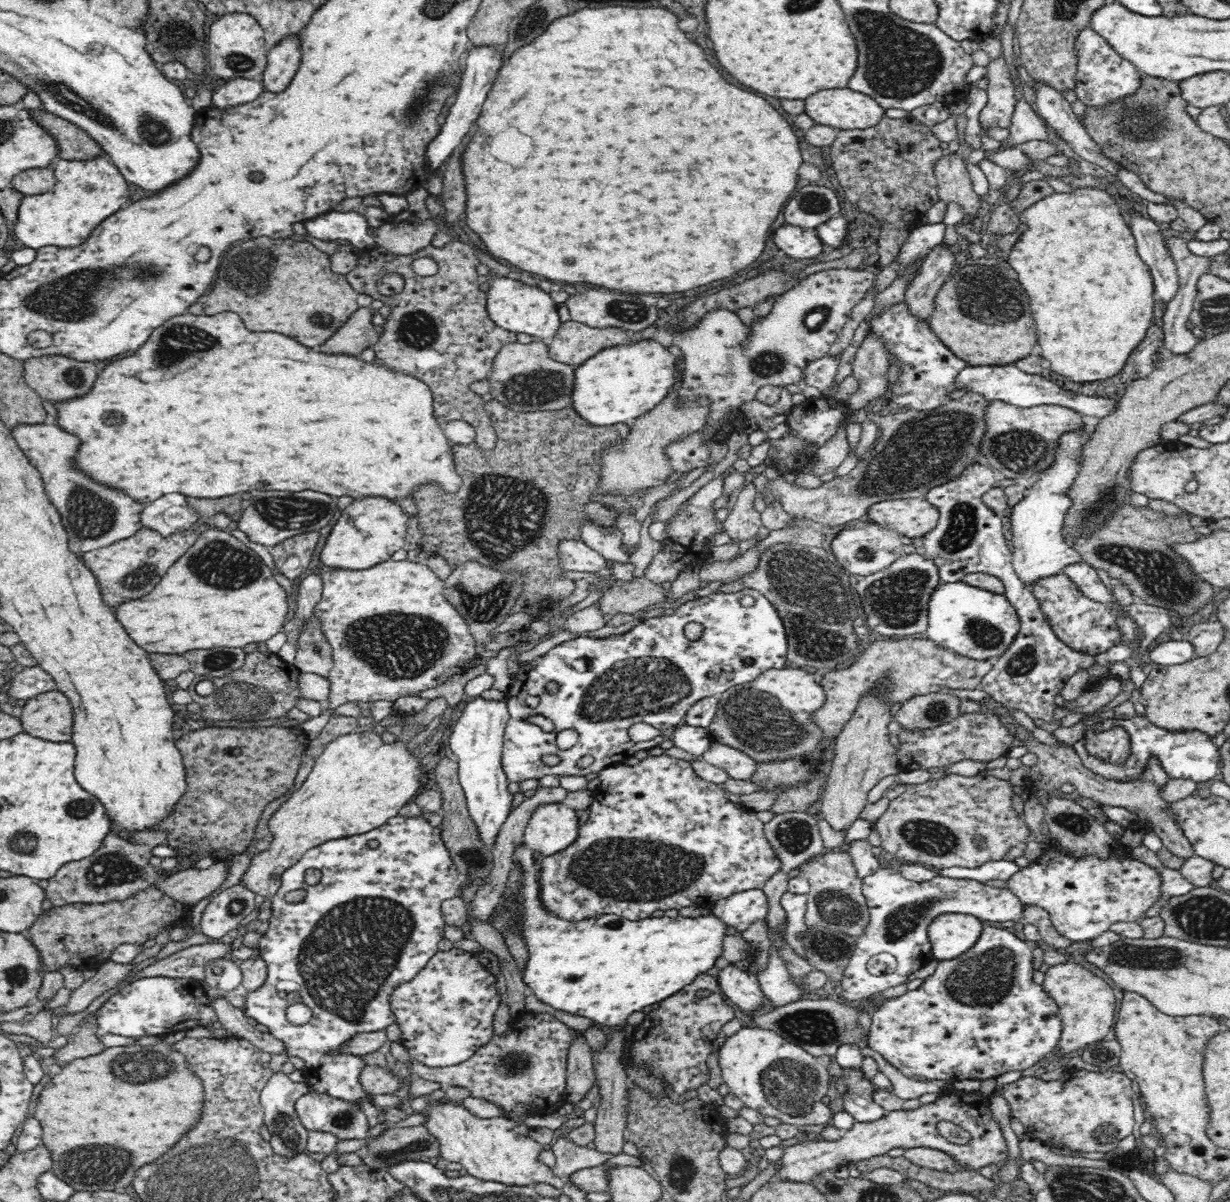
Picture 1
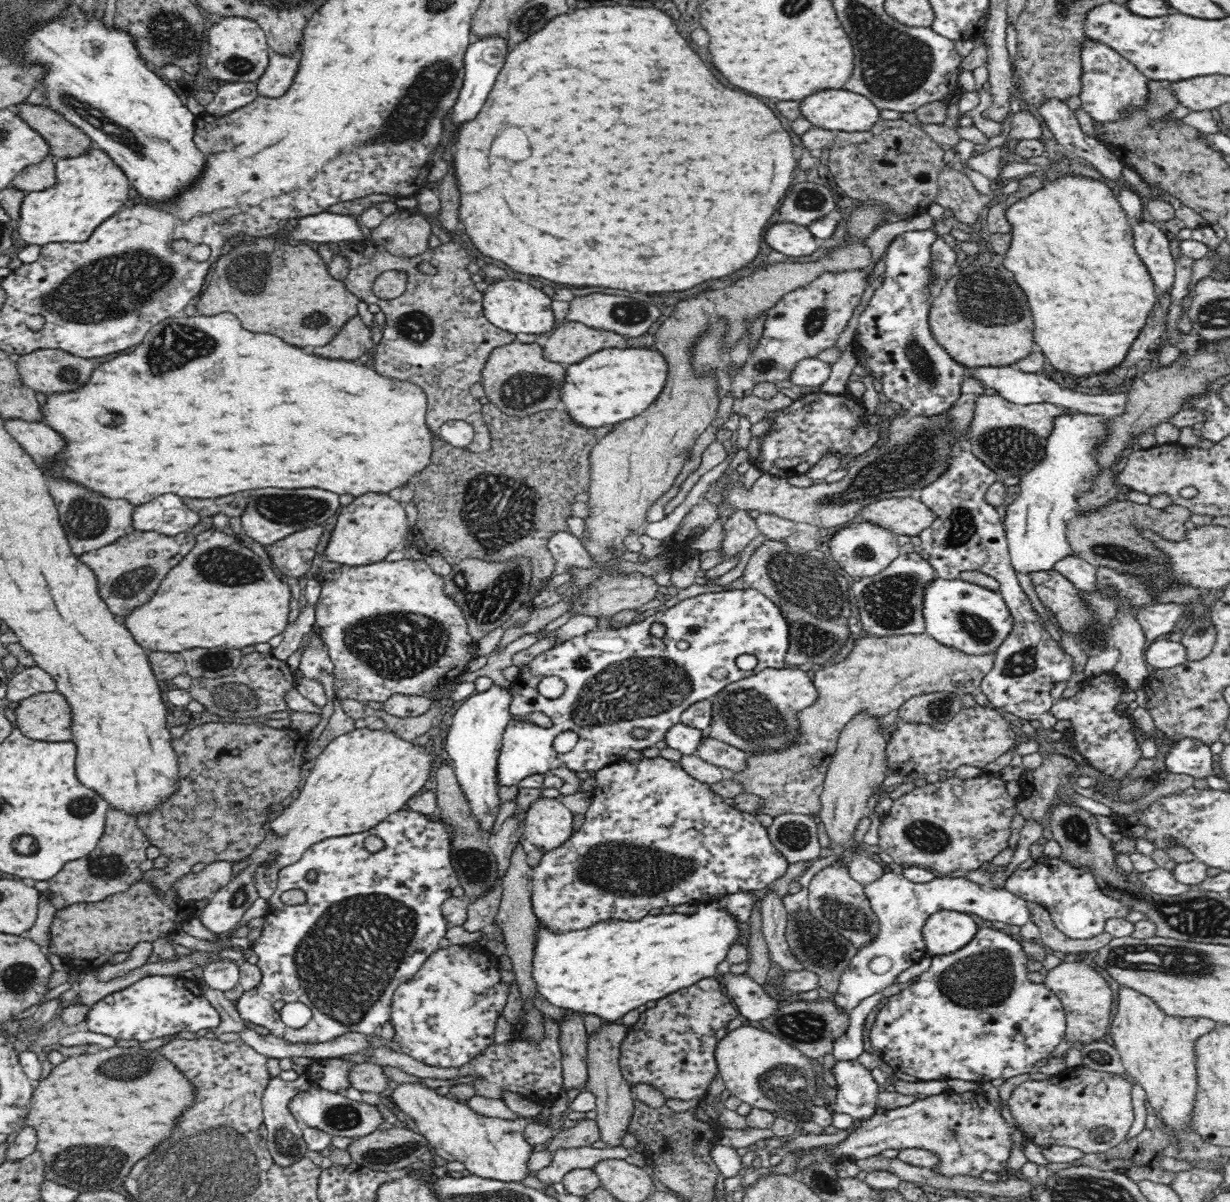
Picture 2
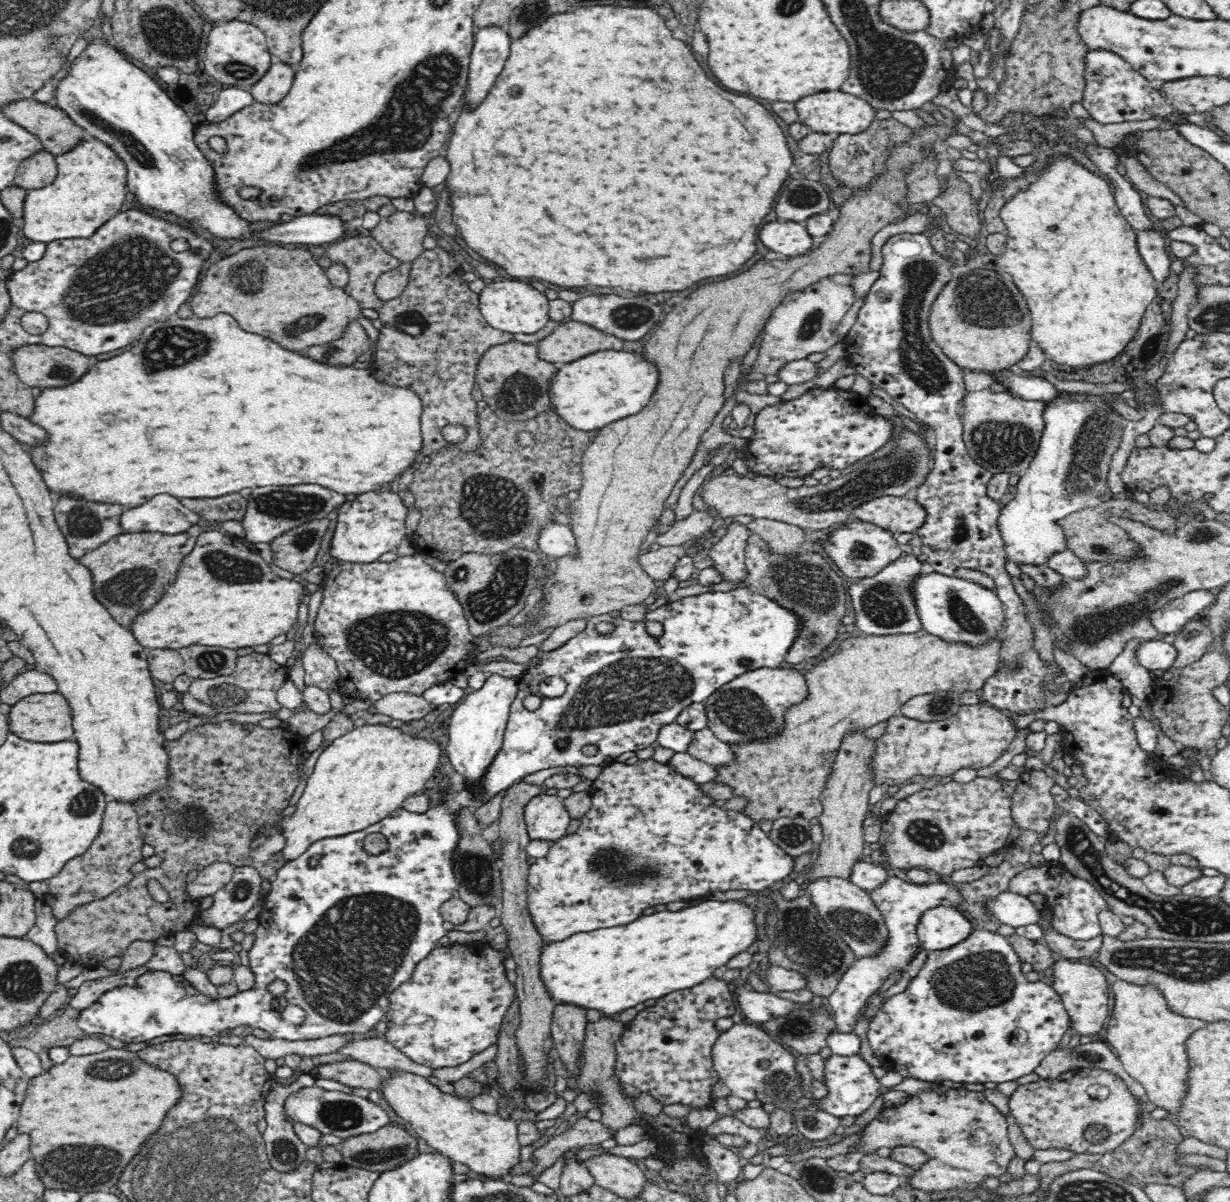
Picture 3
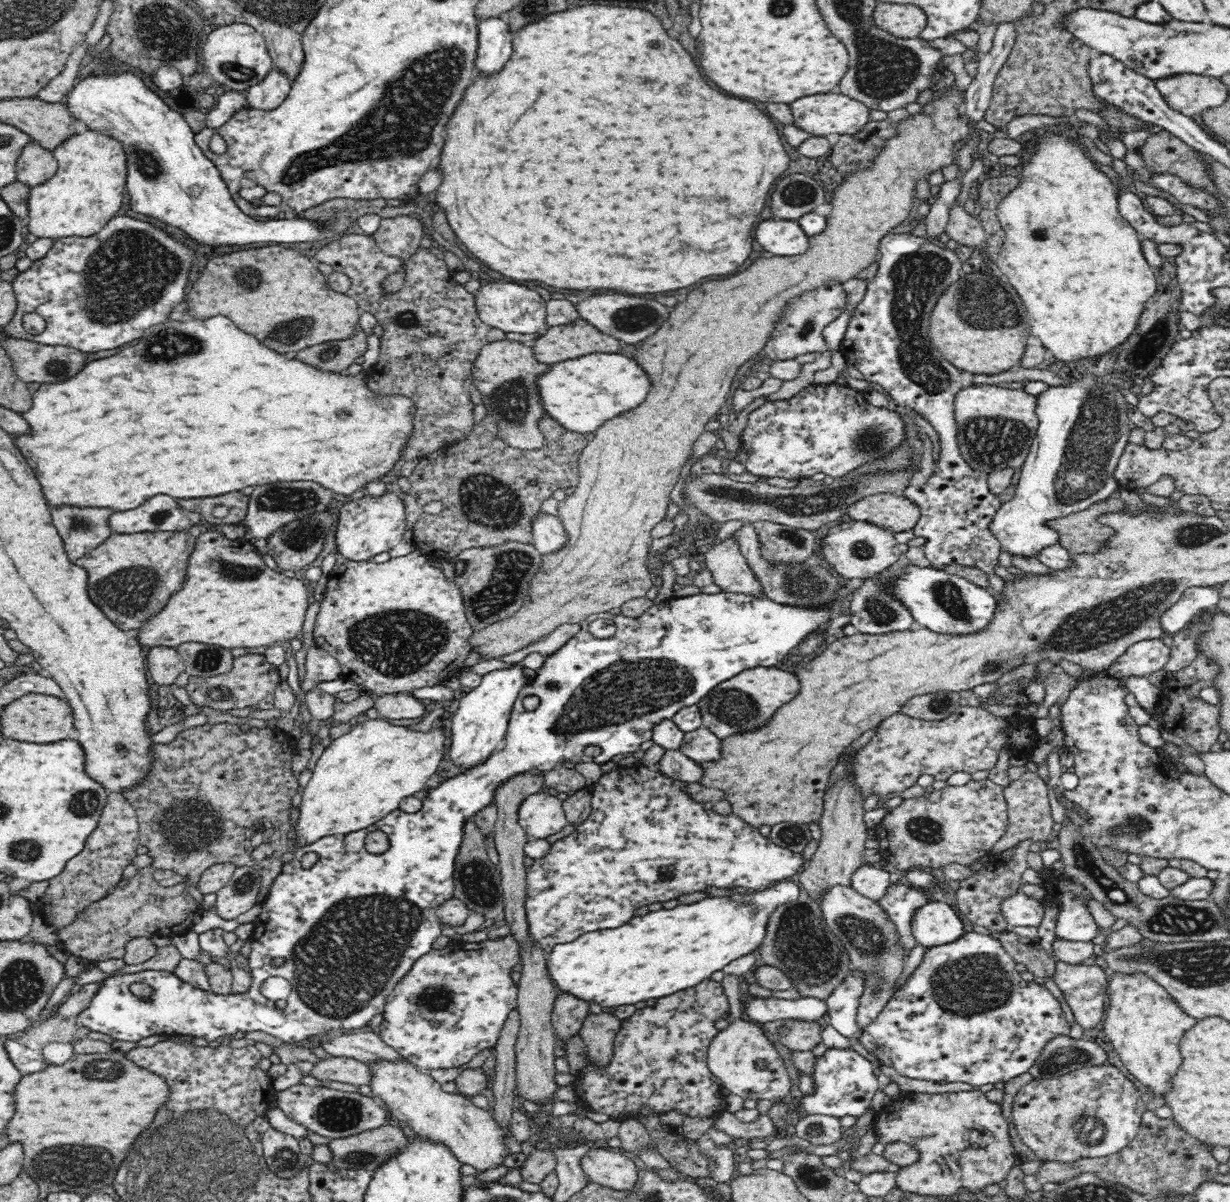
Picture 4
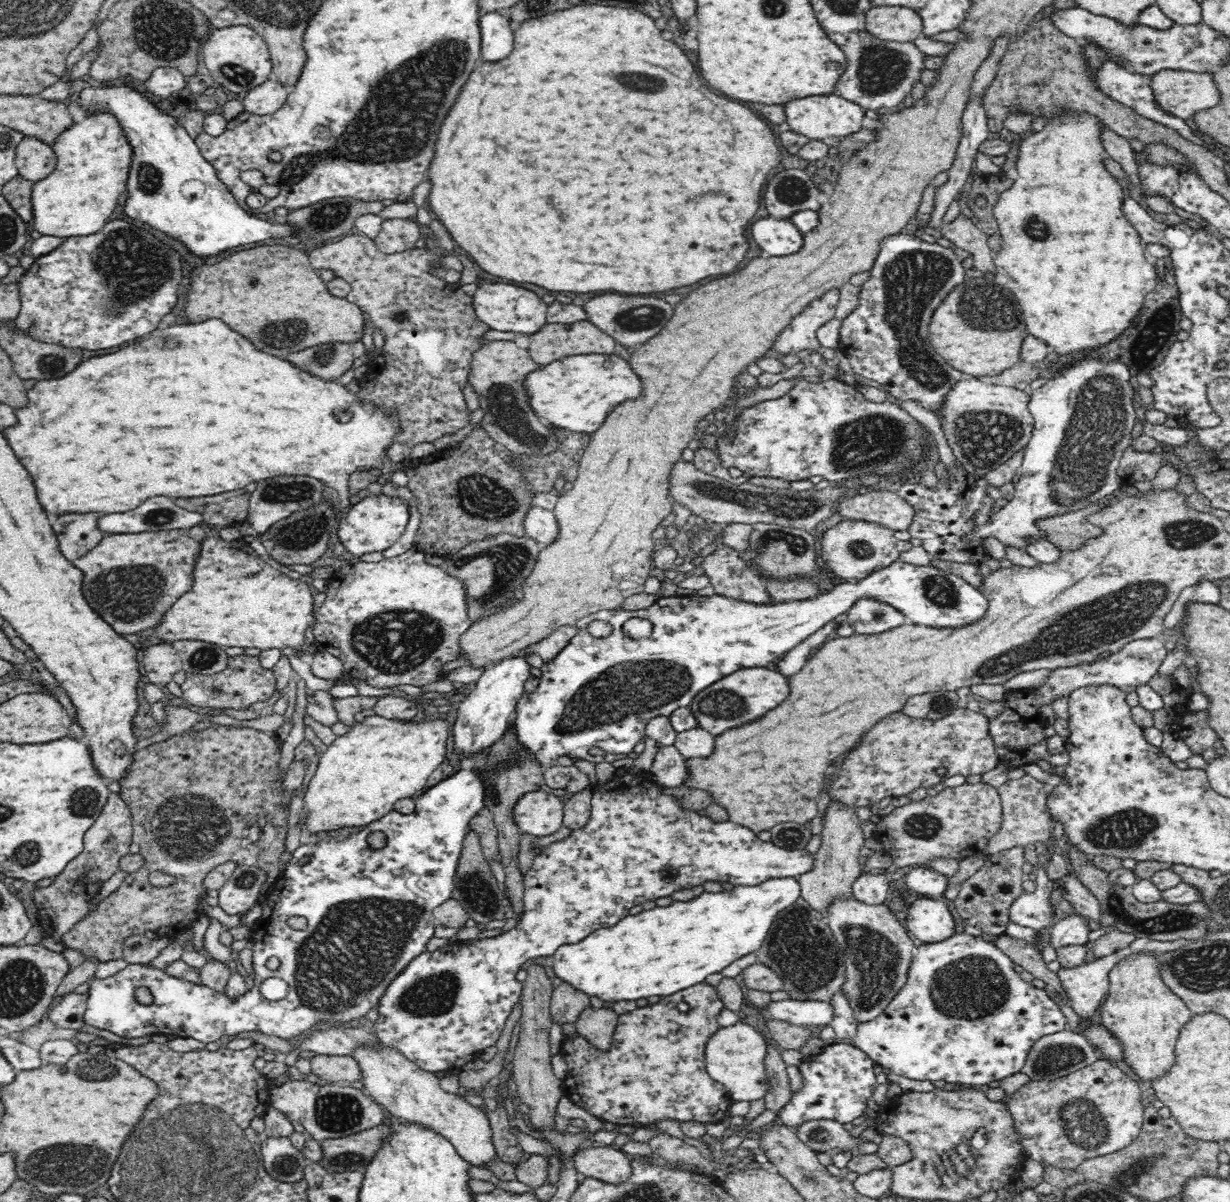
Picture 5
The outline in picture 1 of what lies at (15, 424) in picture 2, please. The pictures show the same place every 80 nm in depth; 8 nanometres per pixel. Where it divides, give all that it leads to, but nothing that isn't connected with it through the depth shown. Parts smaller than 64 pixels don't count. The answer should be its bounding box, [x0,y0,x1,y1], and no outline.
[9,424,142,553]

